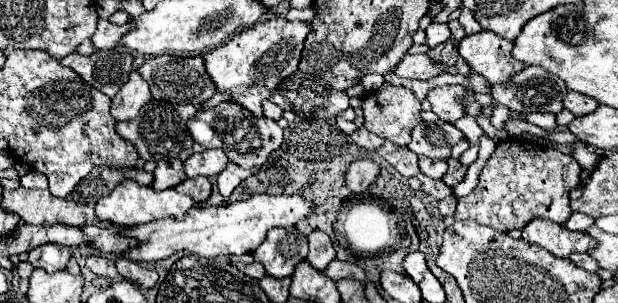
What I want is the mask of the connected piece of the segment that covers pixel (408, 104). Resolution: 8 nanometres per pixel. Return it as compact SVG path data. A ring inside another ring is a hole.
M383 84L379 90L369 92L361 98L361 108L363 108L363 118L365 118L363 126L369 132L381 138L387 138L399 146L407 146L411 142L411 130L419 124L425 124L425 120L421 118L421 102L413 94L413 90L403 88L403 86Z

